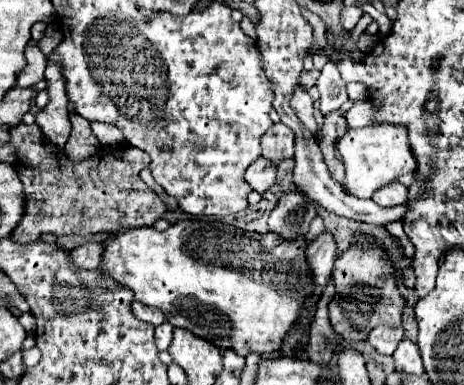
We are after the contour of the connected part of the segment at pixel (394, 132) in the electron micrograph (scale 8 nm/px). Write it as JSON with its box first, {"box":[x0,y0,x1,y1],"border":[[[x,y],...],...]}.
{"box":[338,124,416,198],"border":[[[370,124],[364,128],[348,128],[348,132],[338,140],[338,154],[344,162],[344,184],[342,188],[356,198],[370,198],[374,190],[394,182],[398,176],[412,174],[416,170],[416,160],[406,142],[404,126],[390,124]]]}

